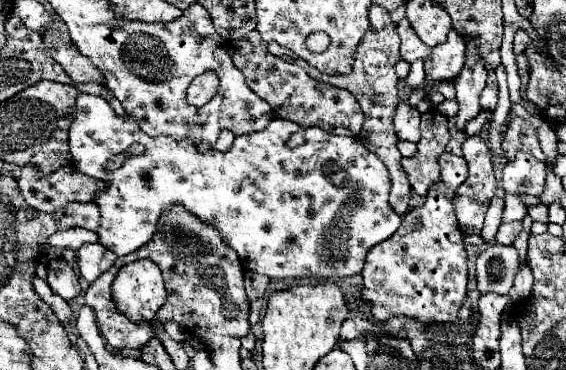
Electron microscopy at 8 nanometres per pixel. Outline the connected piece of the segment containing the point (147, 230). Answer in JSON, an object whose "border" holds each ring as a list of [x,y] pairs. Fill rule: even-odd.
{"border":[[[78,94],[76,118],[70,126],[70,154],[80,172],[108,184],[98,200],[92,200],[100,208],[100,222],[96,228],[98,244],[116,256],[126,256],[154,236],[156,222],[170,204],[182,204],[202,222],[220,230],[222,238],[236,250],[246,270],[264,274],[270,280],[328,280],[334,276],[350,278],[360,274],[368,250],[390,238],[402,222],[388,206],[388,170],[358,138],[334,136],[316,126],[304,130],[304,144],[288,148],[286,142],[298,130],[300,126],[296,126],[296,122],[272,118],[266,128],[236,136],[228,152],[198,152],[192,140],[174,140],[164,134],[152,138],[140,130],[134,118],[118,116],[104,98]],[[134,142],[144,144],[146,152],[142,156],[130,156],[118,170],[106,172],[104,164]]]}

